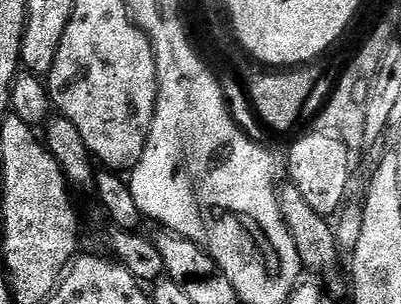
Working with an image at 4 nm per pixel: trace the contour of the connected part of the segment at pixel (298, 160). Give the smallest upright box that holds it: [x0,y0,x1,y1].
[285,132,352,216]

